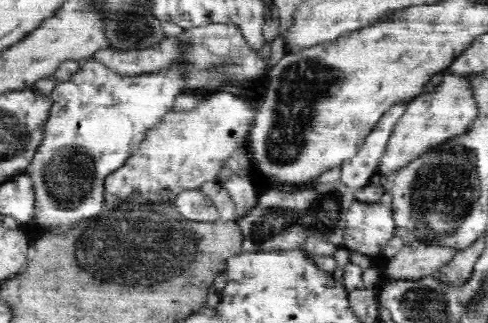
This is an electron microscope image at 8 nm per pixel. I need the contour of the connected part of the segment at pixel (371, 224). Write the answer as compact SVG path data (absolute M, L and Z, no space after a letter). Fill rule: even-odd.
M354 200L349 210L347 210L341 247L351 252L359 252L359 254L381 260L381 252L387 246L387 242L395 236L397 227L392 208L389 208L387 204L379 201L365 204Z

